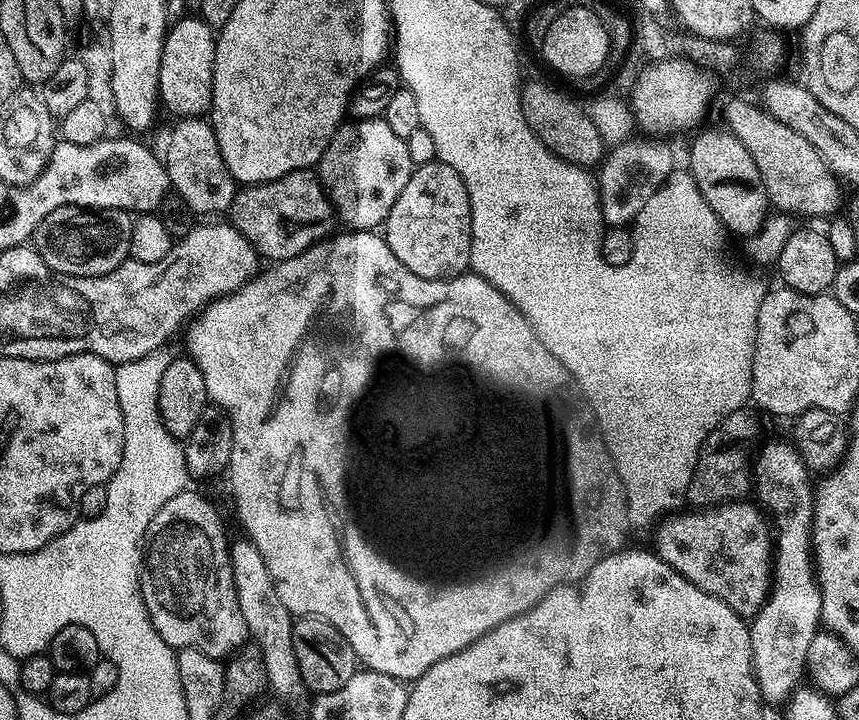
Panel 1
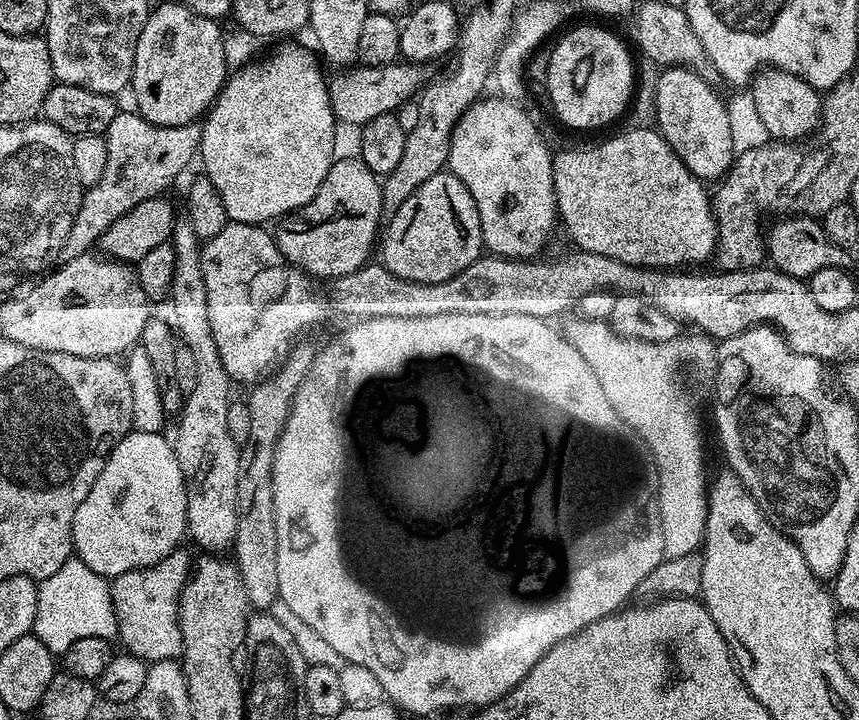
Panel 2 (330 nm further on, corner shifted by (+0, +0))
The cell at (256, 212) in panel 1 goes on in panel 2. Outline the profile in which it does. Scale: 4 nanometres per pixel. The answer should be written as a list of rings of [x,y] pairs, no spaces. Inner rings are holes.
[[[353,158],[353,160],[333,159],[330,170],[326,178],[322,178],[322,186],[306,202],[306,206],[297,208],[296,211],[288,213],[279,221],[275,229],[274,239],[278,250],[283,254],[295,268],[307,274],[309,277],[328,276],[335,278],[337,276],[348,275],[357,271],[365,264],[369,263],[372,252],[372,243],[377,243],[378,233],[382,228],[383,213],[383,190],[381,181],[367,168],[363,160]]]

